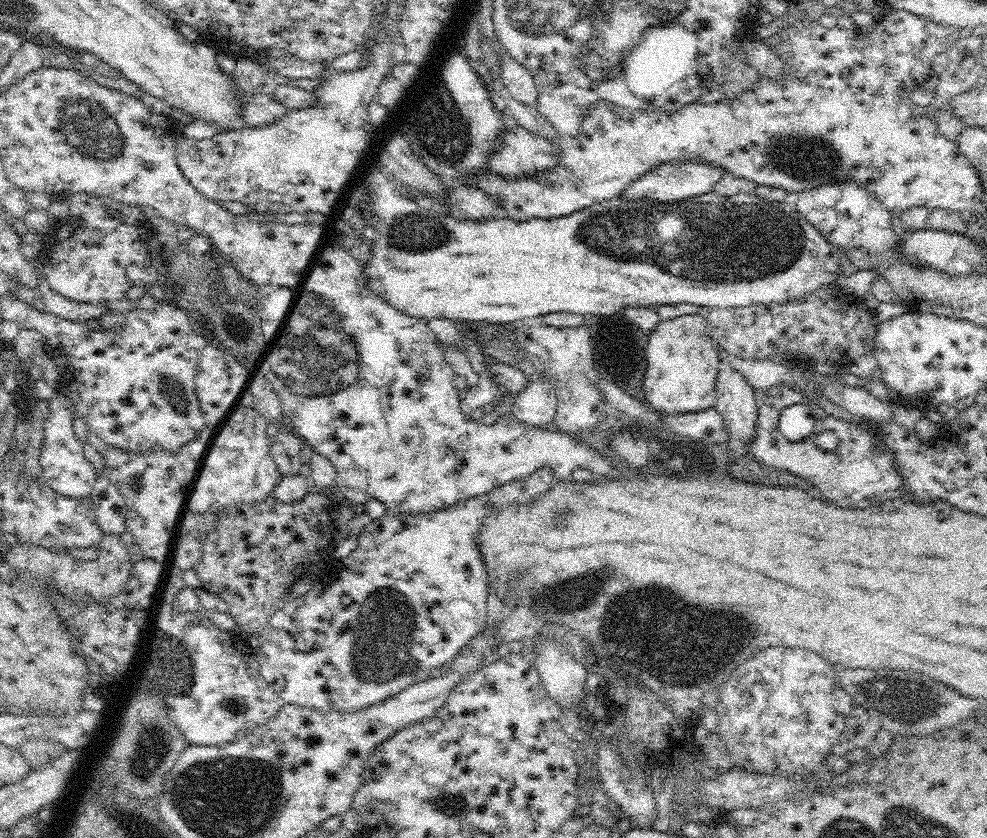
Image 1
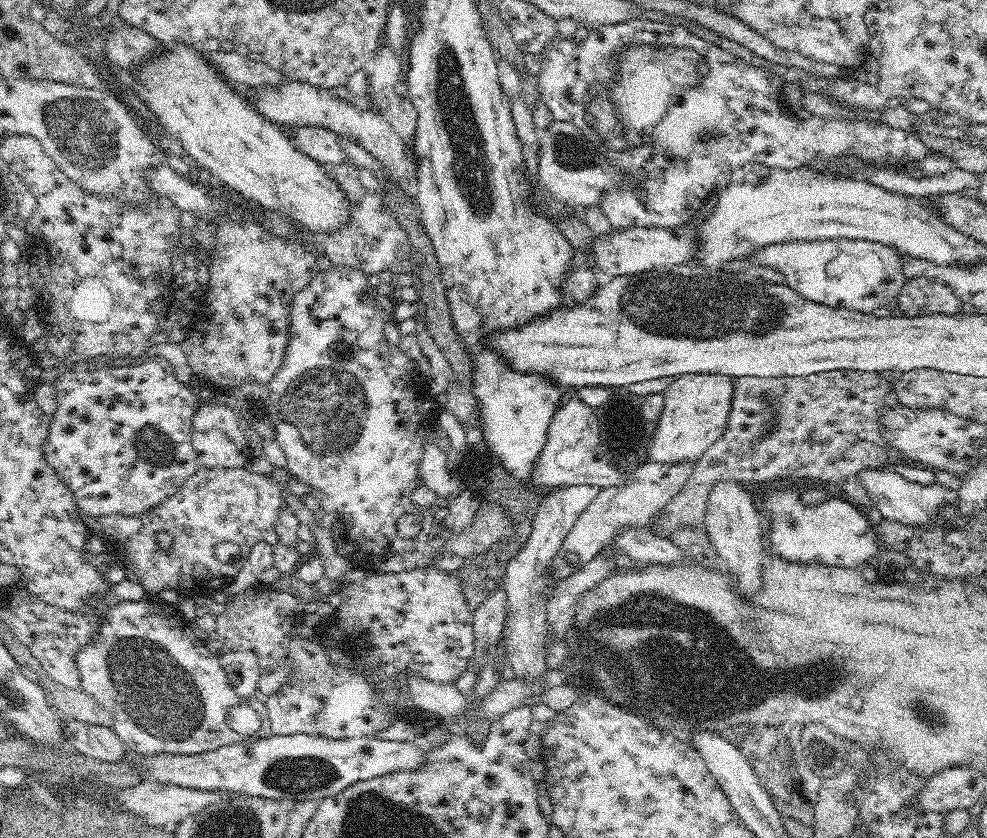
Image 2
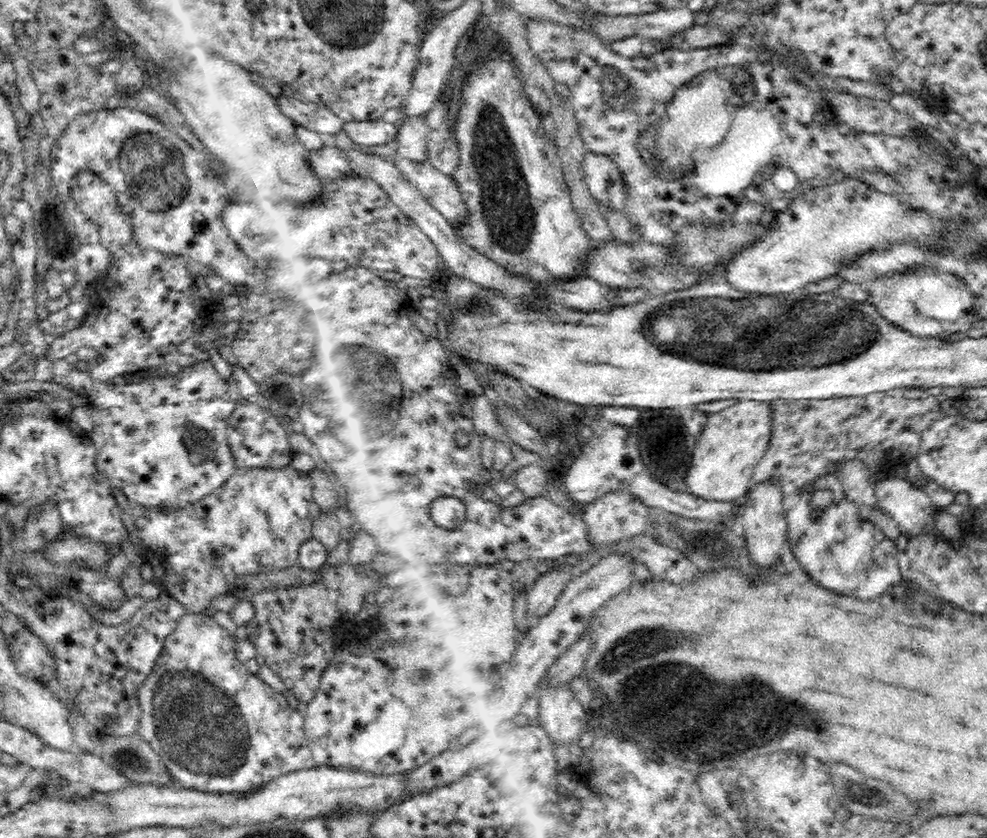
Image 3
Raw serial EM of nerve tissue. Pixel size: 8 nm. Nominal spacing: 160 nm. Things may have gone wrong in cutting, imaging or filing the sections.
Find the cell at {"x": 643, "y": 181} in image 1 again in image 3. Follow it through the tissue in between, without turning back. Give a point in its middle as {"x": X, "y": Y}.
{"x": 828, "y": 224}

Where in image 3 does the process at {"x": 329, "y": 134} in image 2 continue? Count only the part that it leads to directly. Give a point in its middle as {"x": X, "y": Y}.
{"x": 325, "y": 161}

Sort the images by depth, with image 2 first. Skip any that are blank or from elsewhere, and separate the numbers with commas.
2, 3, 1

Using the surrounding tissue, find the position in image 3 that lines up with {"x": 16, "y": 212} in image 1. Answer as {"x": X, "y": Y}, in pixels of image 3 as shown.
{"x": 78, "y": 271}

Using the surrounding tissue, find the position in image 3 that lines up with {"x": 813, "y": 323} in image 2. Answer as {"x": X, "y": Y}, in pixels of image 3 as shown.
{"x": 884, "y": 342}

